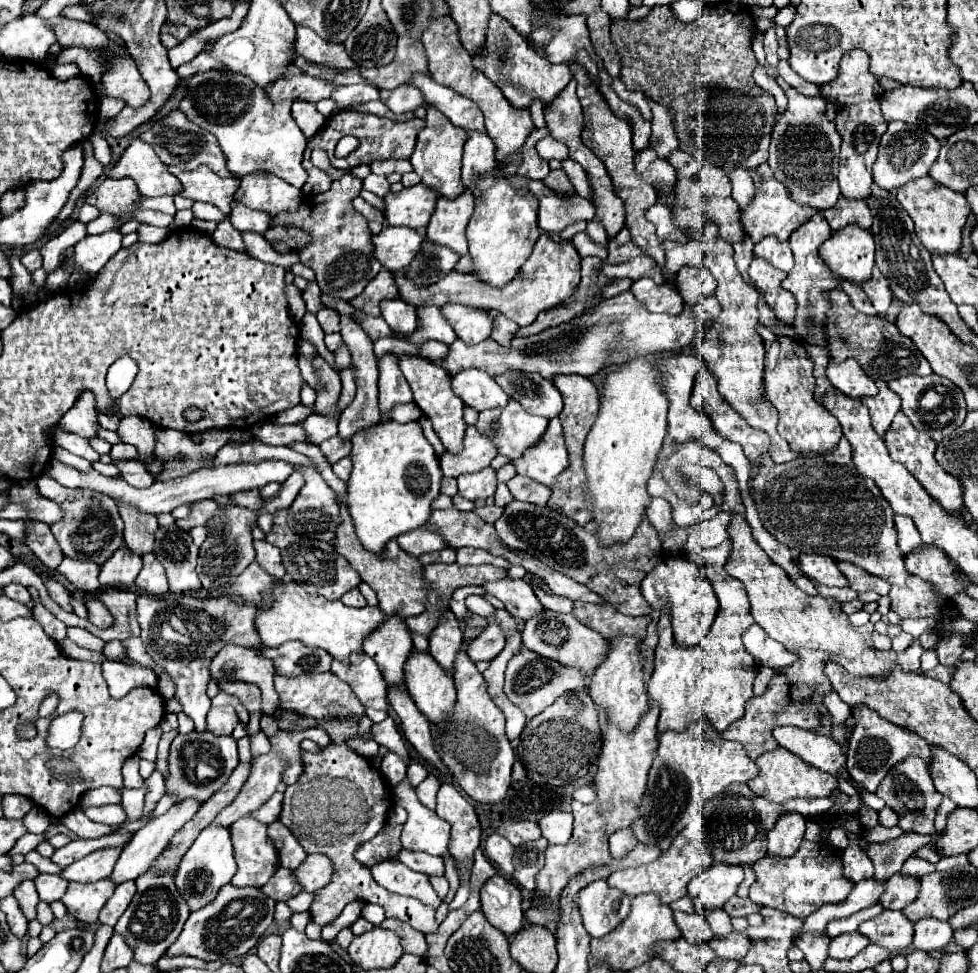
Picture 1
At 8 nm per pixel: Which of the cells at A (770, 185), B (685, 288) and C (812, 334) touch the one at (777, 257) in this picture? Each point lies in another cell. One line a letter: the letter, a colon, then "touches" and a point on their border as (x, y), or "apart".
A: touches (773, 236)
B: apart
C: touches (792, 257)

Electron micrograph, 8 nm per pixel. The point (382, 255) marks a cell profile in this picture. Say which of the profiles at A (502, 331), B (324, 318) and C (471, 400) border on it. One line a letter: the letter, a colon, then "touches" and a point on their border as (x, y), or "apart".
A: apart
B: apart
C: apart

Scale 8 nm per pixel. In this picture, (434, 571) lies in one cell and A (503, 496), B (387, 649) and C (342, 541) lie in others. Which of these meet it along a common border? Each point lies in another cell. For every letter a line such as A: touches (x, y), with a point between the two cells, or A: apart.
A: apart
B: touches (407, 625)
C: touches (425, 597)

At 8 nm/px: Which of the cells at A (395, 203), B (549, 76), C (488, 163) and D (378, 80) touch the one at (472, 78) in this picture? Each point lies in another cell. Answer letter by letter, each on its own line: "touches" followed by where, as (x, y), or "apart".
A: apart
B: touches (496, 85)
C: touches (494, 145)
D: touches (425, 54)

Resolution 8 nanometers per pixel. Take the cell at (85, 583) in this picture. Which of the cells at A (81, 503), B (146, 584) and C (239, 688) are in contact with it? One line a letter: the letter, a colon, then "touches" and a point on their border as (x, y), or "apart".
A: touches (83, 560)
B: apart
C: apart

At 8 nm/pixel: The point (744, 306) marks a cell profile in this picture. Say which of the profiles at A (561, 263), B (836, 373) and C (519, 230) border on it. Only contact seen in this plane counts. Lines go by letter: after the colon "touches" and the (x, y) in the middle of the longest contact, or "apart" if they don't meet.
A: apart
B: apart
C: apart

